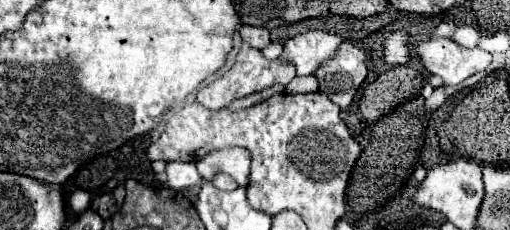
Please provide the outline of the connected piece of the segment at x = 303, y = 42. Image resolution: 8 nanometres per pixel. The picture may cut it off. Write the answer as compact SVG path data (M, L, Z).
M308 30L284 44L280 60L294 64L298 76L314 74L314 70L322 62L326 62L326 58L334 56L334 50L336 46L340 46L340 42L342 40L334 34L320 32L320 30Z

